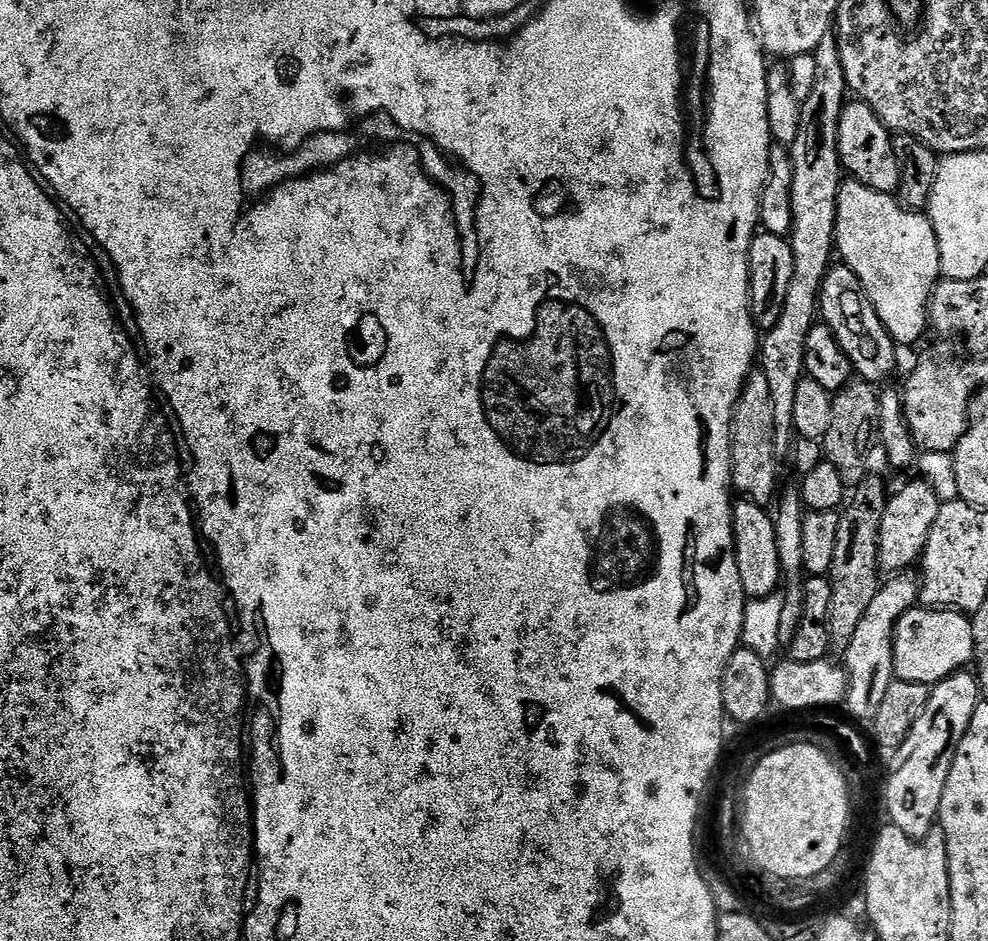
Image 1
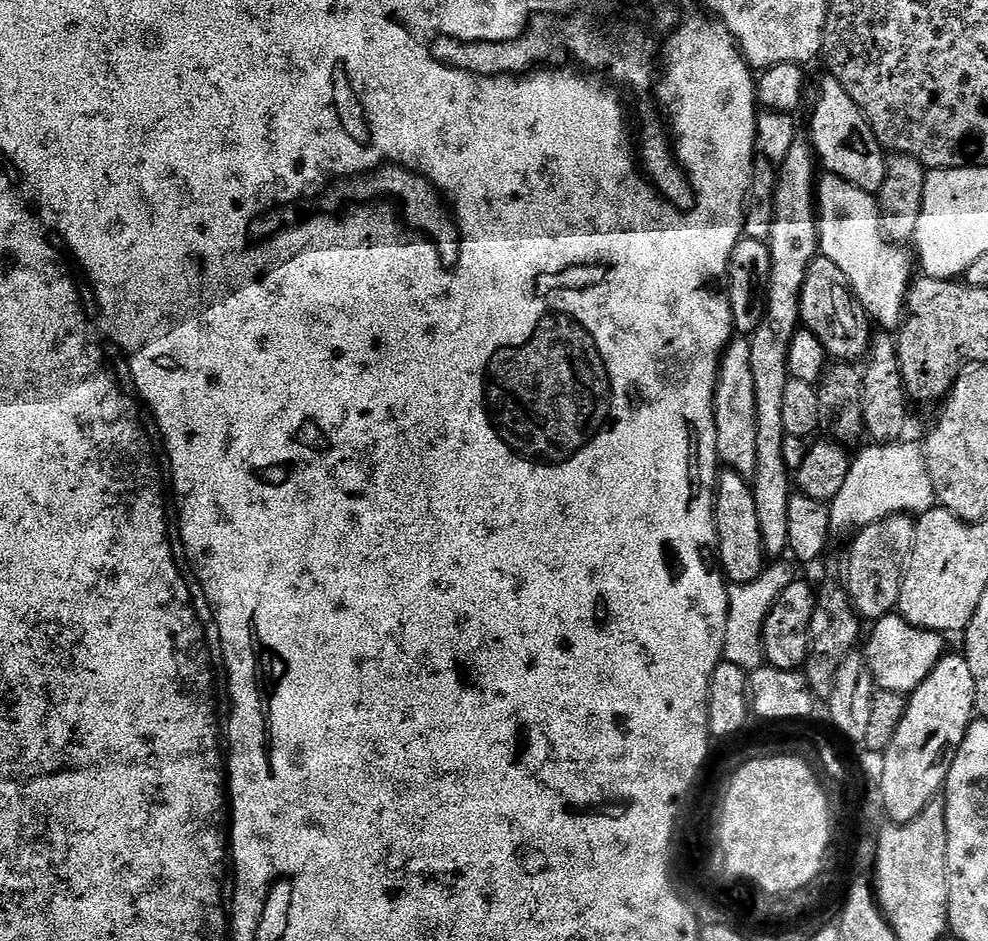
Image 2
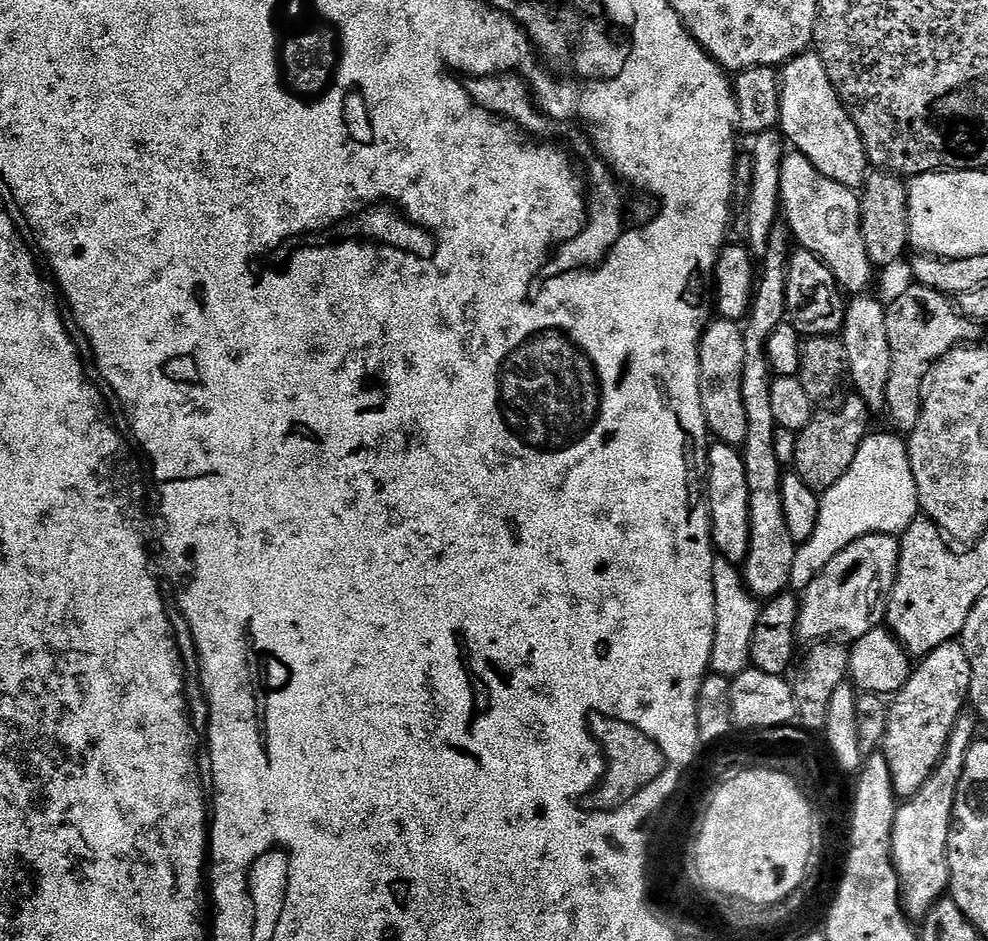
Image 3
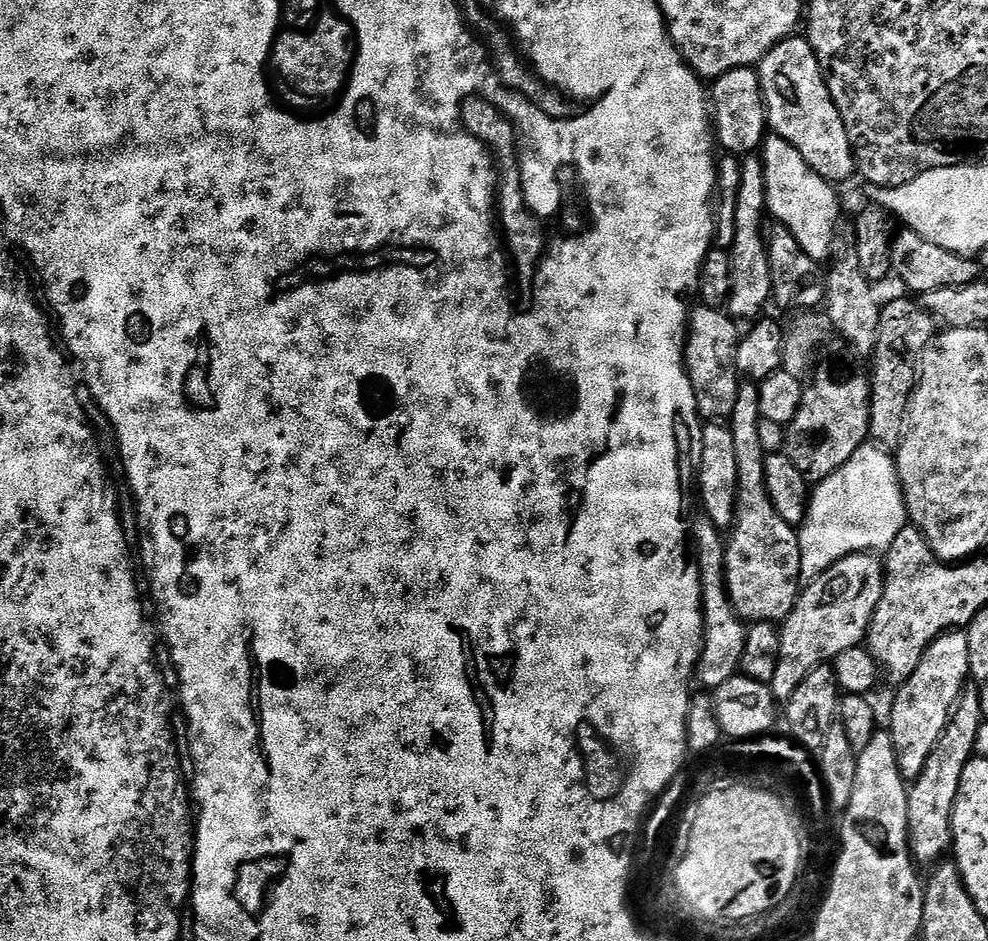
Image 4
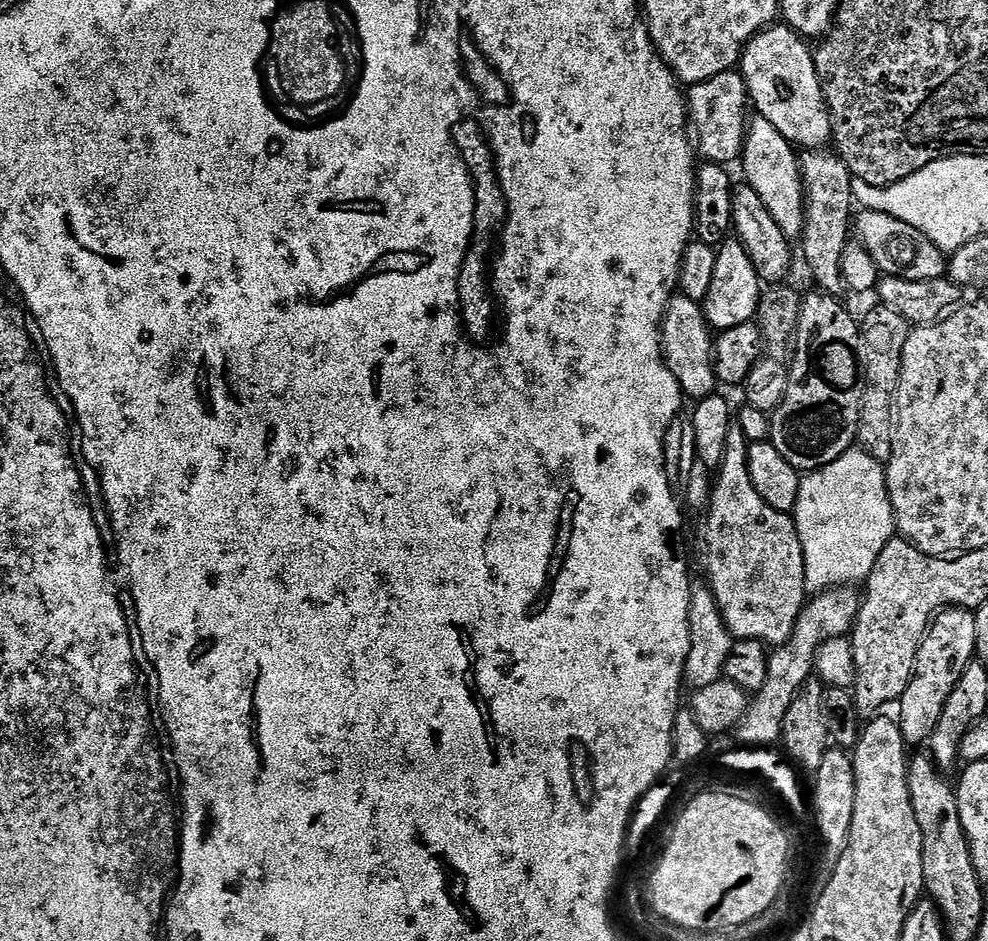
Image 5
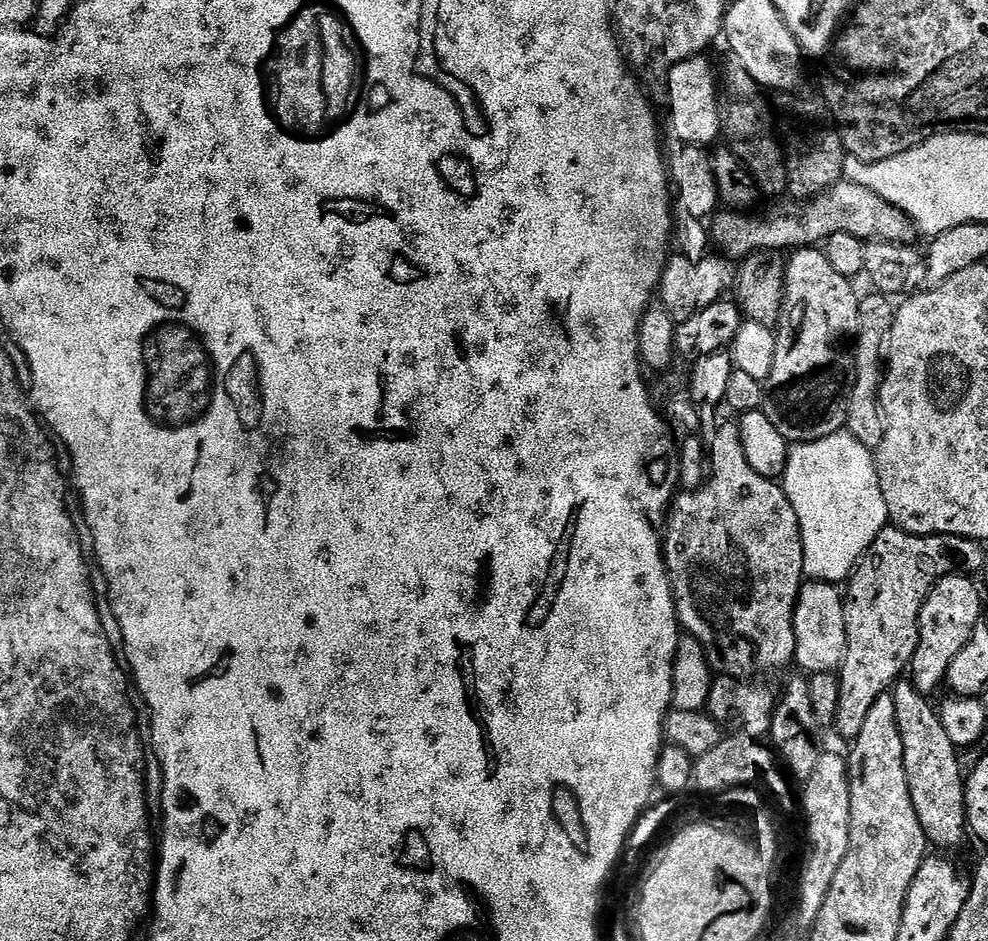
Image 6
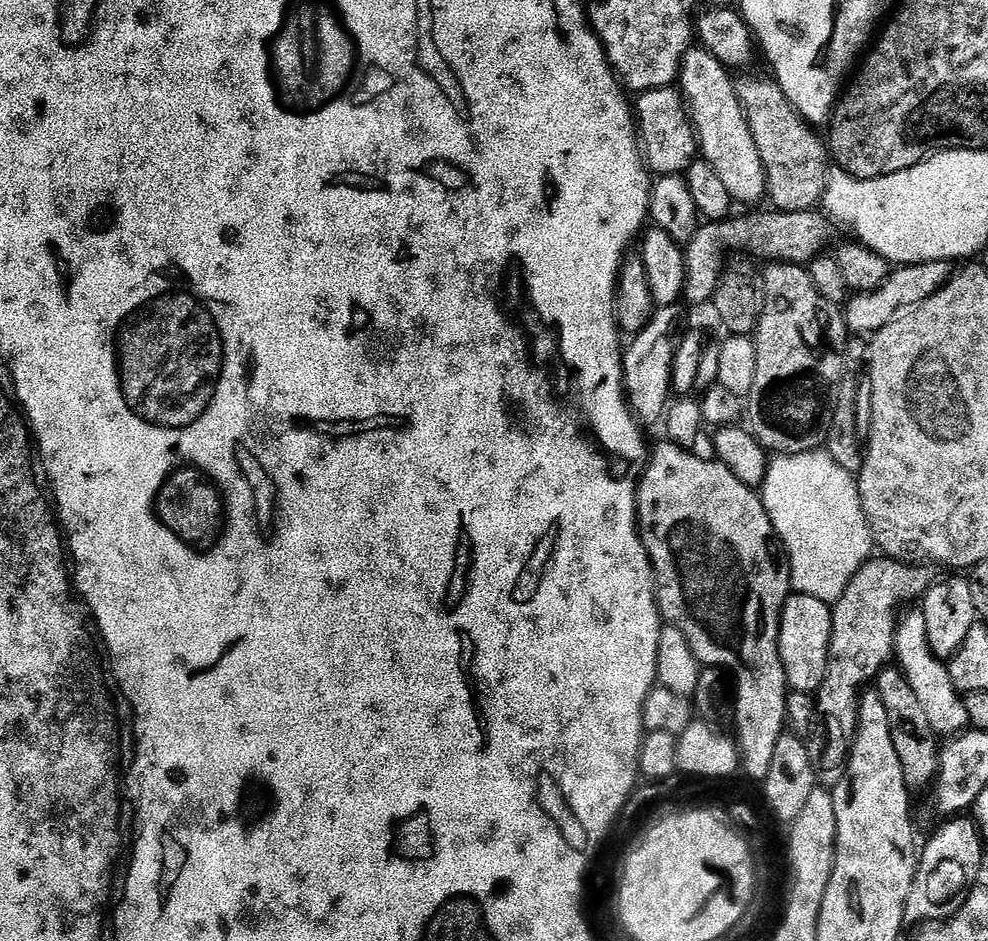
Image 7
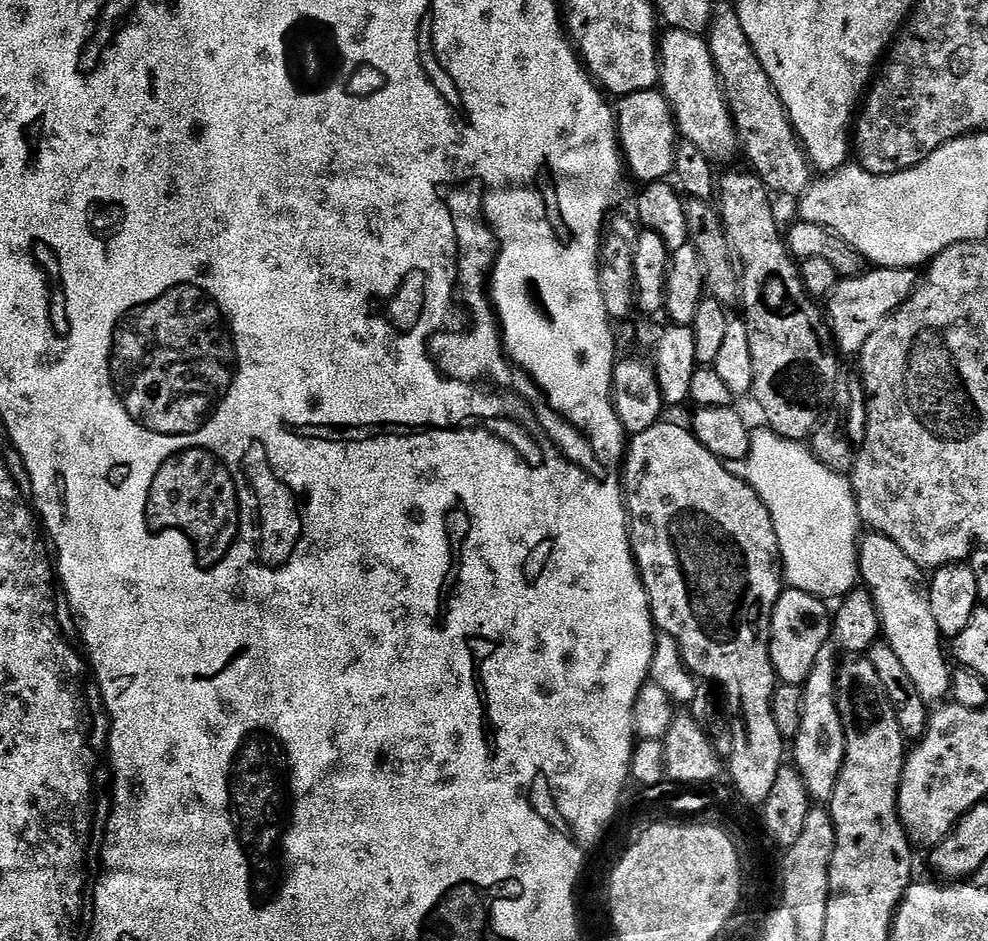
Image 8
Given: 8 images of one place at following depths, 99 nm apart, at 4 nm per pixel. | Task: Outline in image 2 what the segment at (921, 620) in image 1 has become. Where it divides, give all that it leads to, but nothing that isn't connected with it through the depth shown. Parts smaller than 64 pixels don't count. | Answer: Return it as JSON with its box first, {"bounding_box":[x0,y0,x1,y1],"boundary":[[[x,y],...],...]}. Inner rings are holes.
{"bounding_box":[866,614,946,694],"boundary":[[[899,614],[883,616],[871,625],[872,633],[867,633],[866,659],[868,668],[883,691],[911,694],[916,687],[932,673],[934,666],[946,655],[945,637],[925,628],[915,628]]]}

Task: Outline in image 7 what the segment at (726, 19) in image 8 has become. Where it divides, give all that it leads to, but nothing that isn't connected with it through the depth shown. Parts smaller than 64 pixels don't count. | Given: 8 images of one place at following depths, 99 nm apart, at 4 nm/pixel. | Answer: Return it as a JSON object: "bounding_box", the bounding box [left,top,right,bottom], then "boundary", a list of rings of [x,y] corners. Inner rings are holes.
{"bounding_box":[735,76,830,212],"boundary":[[[748,76],[742,79],[738,78],[735,85],[739,102],[766,172],[768,198],[773,202],[771,205],[779,212],[811,211],[823,201],[825,186],[828,184],[830,175],[830,167],[828,168],[830,150],[823,137],[821,135],[819,137],[810,123],[797,114],[792,103],[782,94],[782,90],[776,82],[773,79],[767,79]]]}

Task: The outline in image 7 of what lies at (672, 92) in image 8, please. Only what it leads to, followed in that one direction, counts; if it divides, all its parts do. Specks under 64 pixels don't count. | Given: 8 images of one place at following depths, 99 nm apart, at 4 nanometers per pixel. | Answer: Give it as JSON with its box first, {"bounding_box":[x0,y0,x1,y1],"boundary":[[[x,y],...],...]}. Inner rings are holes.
{"bounding_box":[678,48,767,204],"boundary":[[[701,48],[689,49],[680,67],[678,84],[689,107],[690,118],[697,137],[701,157],[709,163],[721,179],[735,203],[756,204],[767,195],[766,172],[756,142],[747,124],[745,113],[739,102],[736,85],[731,71],[718,62],[713,55]]]}

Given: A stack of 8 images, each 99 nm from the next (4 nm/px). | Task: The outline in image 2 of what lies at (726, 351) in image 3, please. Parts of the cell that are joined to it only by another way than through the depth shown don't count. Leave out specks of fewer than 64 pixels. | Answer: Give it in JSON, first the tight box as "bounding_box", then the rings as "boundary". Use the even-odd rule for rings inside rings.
{"bounding_box":[716,338,758,478],"boundary":[[[736,338],[722,357],[716,393],[716,454],[729,469],[749,478],[758,470],[758,402],[754,396],[754,370],[750,368],[751,339]]]}

